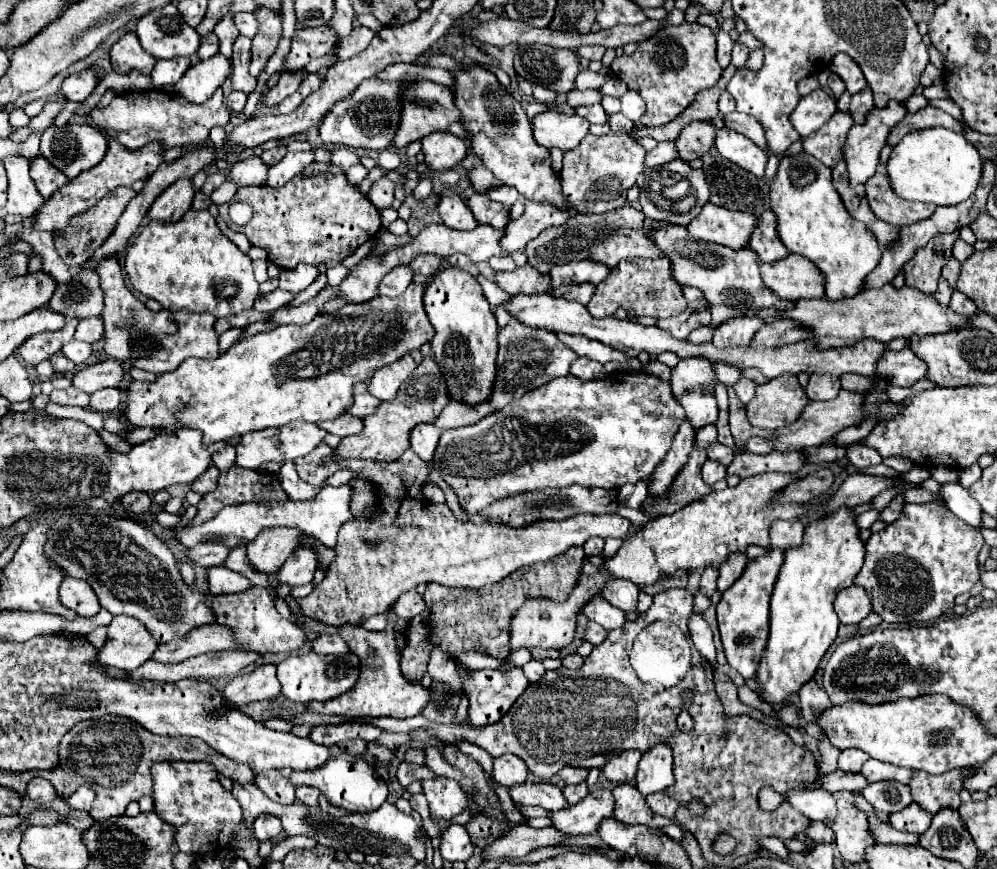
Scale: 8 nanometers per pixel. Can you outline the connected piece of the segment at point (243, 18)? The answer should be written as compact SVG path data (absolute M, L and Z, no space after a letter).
M236 14L236 28L240 30L240 34L254 38L258 32L258 20L254 18L254 14Z

